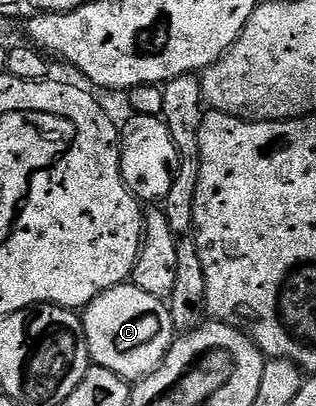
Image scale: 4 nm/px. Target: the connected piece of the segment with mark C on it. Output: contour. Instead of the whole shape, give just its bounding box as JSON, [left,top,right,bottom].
[80,282,176,382]

